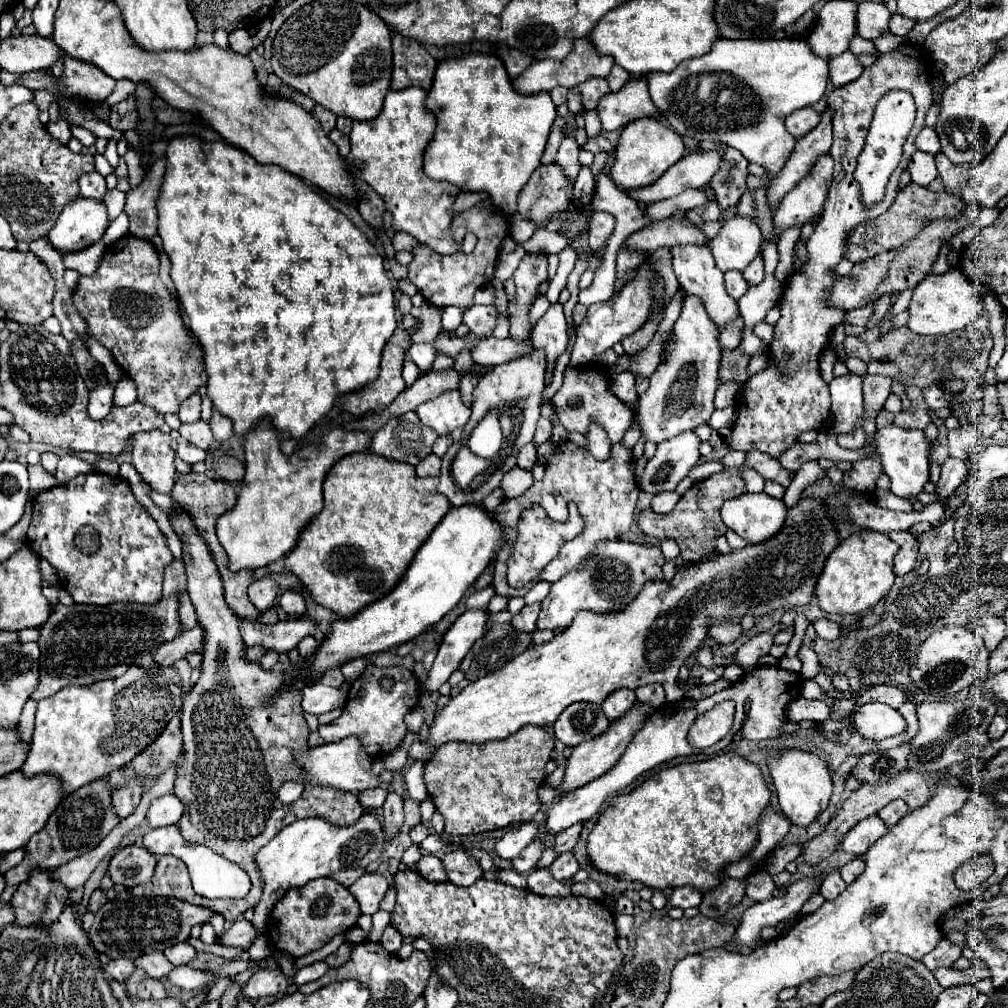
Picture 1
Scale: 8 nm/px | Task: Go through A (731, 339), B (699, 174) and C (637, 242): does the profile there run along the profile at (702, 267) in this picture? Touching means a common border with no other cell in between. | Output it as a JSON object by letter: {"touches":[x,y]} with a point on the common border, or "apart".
{"A":{"touches":[729,323]},"B":"apart","C":{"touches":[689,243]}}

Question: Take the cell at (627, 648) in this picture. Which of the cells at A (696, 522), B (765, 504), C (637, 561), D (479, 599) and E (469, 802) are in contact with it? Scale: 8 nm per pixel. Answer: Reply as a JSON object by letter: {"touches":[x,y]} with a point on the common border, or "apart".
{"A":{"touches":[700,561]},"B":{"touches":[775,534]},"C":{"touches":[608,612]},"D":"apart","E":{"touches":[490,740]}}

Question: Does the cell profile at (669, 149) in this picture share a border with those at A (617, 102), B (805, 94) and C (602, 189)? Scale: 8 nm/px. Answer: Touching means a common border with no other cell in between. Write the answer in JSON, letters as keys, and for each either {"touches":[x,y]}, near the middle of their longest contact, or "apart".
{"A":{"touches":[638,119]},"B":{"touches":[671,127]},"C":{"touches":[615,184]}}

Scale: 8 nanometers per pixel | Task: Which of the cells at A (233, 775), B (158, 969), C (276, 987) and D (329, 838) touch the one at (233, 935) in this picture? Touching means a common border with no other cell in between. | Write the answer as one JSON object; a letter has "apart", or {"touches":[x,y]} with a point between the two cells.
{"A":{"touches":[235,920]},"B":"apart","C":"apart","D":{"touches":[254,927]}}

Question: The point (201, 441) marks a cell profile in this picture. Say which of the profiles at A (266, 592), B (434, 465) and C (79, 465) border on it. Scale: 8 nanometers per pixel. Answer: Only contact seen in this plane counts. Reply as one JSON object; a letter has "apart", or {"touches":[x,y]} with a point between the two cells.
{"A":"apart","B":"apart","C":"apart"}

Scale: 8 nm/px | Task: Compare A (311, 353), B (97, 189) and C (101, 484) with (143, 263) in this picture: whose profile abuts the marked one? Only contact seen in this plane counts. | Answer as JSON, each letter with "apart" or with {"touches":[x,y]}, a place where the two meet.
{"A":{"touches":[202,348]},"B":"apart","C":"apart"}

